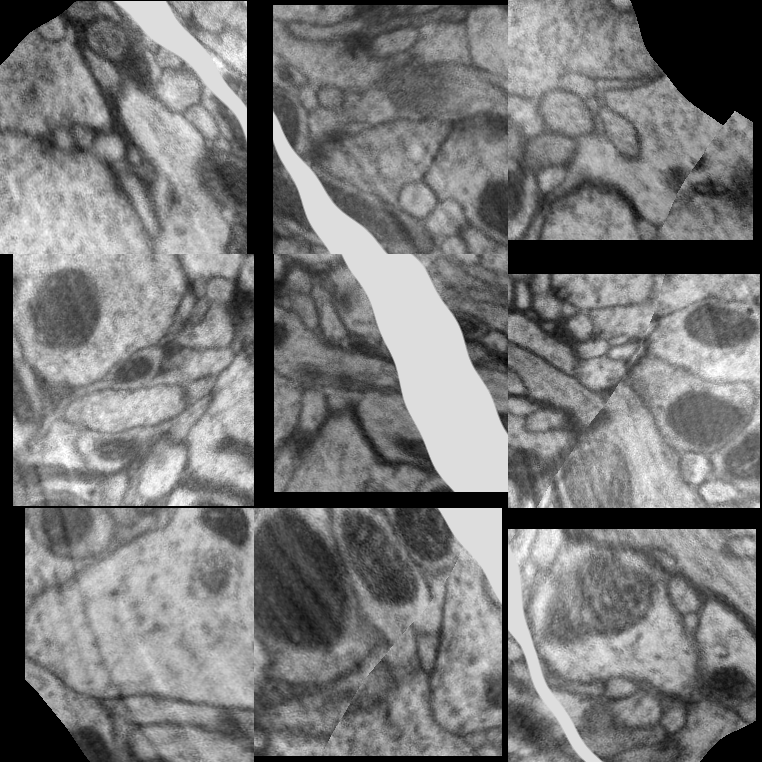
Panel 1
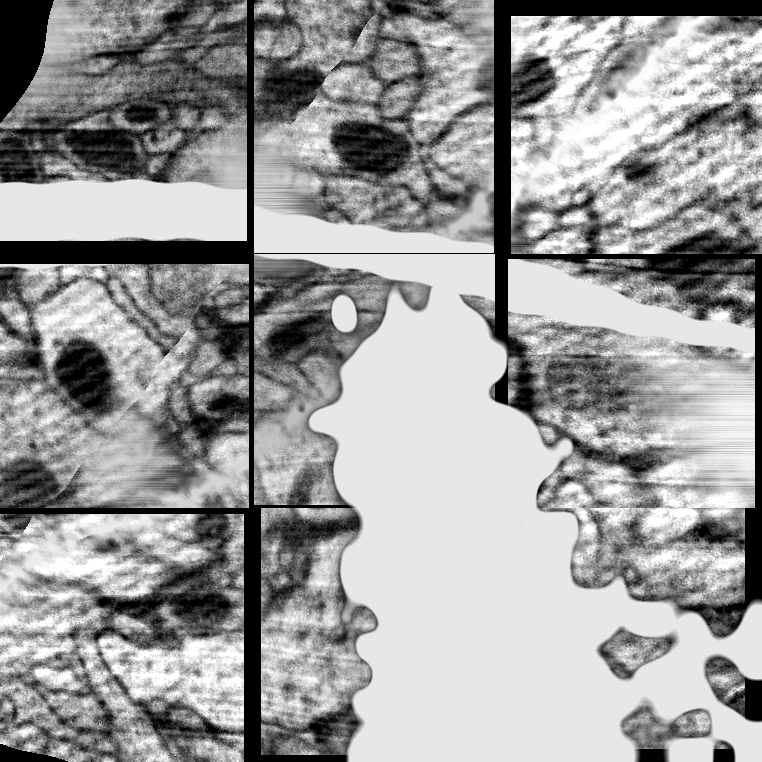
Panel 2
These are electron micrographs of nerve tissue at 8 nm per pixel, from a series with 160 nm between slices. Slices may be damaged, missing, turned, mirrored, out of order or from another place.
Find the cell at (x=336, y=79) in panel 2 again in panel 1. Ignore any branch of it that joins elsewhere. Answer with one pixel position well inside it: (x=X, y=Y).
(x=527, y=117)

